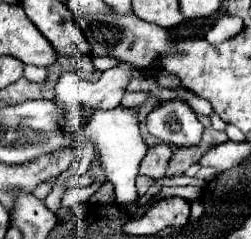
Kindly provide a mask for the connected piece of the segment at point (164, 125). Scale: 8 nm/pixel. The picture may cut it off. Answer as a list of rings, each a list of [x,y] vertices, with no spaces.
[[[169,100],[155,108],[147,116],[147,130],[175,148],[195,146],[203,136],[203,126],[197,120],[197,114],[183,100]]]

